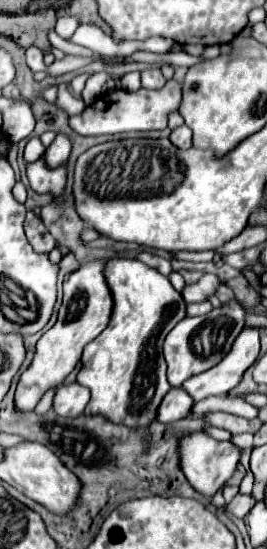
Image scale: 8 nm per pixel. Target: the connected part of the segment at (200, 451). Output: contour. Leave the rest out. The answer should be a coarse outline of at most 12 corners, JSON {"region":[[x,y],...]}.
{"region":[[209,434],[181,440],[181,466],[205,498],[235,472],[241,450]]}

